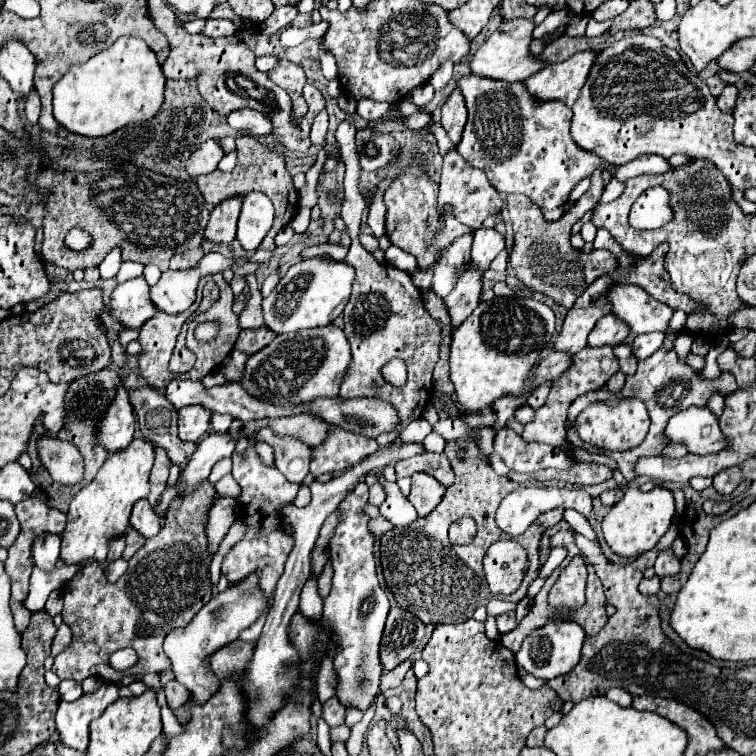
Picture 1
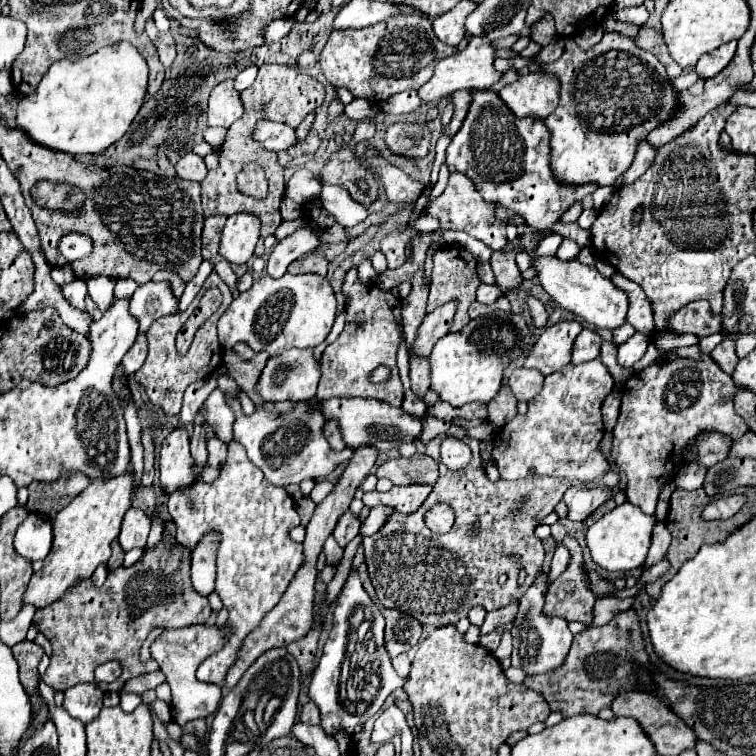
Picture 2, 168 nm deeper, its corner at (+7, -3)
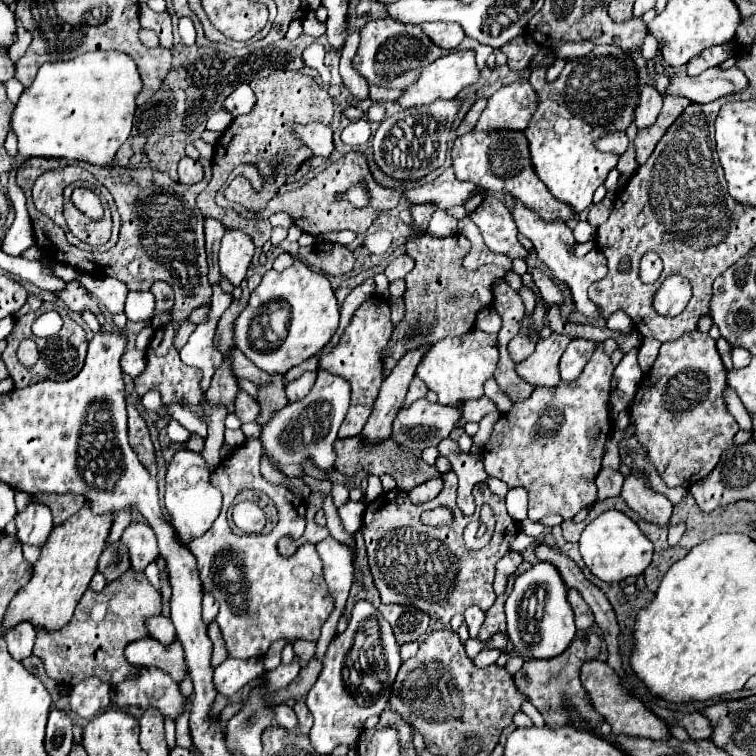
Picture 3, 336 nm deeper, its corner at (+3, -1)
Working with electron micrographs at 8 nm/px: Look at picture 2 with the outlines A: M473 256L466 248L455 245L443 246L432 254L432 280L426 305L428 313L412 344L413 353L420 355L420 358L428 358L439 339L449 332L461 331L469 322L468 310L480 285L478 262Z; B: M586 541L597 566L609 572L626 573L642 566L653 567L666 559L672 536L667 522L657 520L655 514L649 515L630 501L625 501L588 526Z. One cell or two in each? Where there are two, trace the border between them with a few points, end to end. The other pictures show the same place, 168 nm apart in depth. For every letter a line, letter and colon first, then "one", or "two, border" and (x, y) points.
A: two, border (428, 312), (447, 300), (453, 299), (457, 305), (451, 320), (450, 331)
B: two, border (657, 520), (653, 527), (644, 565)

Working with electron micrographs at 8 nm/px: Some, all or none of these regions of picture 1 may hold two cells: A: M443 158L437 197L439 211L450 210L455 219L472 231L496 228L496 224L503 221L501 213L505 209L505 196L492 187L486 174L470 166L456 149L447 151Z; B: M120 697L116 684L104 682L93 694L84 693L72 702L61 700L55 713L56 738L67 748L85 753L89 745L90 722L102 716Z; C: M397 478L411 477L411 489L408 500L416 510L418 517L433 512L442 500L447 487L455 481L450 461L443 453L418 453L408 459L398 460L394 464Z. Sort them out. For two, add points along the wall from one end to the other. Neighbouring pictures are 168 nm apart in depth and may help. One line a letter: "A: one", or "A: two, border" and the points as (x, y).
A: one
B: one
C: two, border (411, 477), (415, 472), (423, 471), (447, 486)

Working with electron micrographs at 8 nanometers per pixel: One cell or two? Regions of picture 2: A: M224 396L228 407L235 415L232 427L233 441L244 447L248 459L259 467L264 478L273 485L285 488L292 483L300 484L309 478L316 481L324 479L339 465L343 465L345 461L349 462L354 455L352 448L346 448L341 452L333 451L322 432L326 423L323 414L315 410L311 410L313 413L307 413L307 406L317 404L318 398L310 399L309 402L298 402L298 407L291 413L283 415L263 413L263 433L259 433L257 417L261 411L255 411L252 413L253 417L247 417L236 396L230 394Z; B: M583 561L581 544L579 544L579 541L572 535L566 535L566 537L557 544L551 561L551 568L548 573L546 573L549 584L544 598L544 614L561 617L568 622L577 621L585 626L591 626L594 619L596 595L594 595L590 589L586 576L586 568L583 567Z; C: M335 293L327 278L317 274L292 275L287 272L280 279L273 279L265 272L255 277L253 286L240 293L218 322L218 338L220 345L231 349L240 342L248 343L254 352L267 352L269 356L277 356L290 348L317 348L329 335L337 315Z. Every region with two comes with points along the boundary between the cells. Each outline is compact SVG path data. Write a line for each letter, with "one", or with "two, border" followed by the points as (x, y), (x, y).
A: one
B: two, border (559, 544), (566, 548), (569, 559), (566, 567), (549, 582)
C: one

